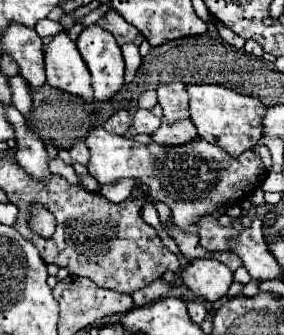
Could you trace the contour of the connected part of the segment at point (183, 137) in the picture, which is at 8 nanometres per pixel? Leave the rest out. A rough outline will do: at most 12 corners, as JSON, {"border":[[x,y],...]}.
{"border":[[190,119],[166,123],[150,137],[158,145],[182,145],[198,133]]}

